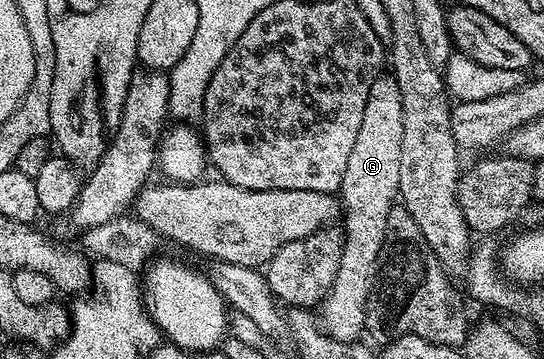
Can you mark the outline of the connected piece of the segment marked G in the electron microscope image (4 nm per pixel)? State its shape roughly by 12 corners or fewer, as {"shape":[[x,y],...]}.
{"shape":[[370,85],[346,165],[340,269],[318,307],[340,342],[364,318],[400,193],[402,93]]}

